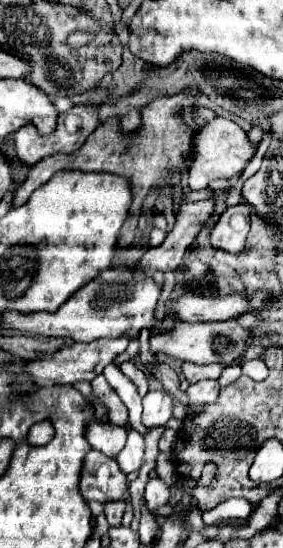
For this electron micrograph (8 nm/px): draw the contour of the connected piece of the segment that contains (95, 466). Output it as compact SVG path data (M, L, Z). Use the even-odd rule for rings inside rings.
M88 451L84 461L82 461L82 471L80 471L80 495L86 501L124 501L128 495L128 479L124 473L118 469L118 463L110 457L106 457L100 451Z

